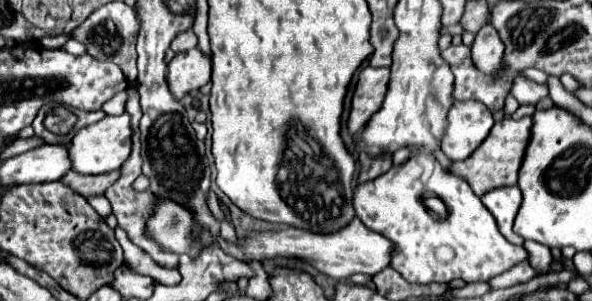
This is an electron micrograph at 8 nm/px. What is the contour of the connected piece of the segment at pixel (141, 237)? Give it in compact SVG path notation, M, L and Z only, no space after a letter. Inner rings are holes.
M133 83L127 87L127 103L125 103L125 111L127 111L129 117L131 117L133 149L131 149L129 159L127 159L127 161L121 165L121 169L119 169L119 171L121 171L119 181L115 181L115 183L105 191L105 197L109 199L109 203L111 203L111 207L113 207L113 215L117 217L119 227L127 231L129 239L131 239L135 245L139 245L143 251L147 251L147 253L153 257L155 263L159 263L159 265L163 265L163 267L177 269L177 267L179 267L179 255L163 251L163 247L161 247L159 243L155 243L155 239L149 237L149 233L147 233L147 221L149 221L149 217L153 217L153 213L155 213L155 209L157 209L157 197L155 197L151 191L135 191L135 189L133 189L133 181L141 175L141 167L143 167L143 159L141 159L141 153L139 153L139 151L141 151L141 143L139 143L139 137L141 137L141 133L139 133L141 105L139 105L139 93L137 93L137 89L135 89Z

